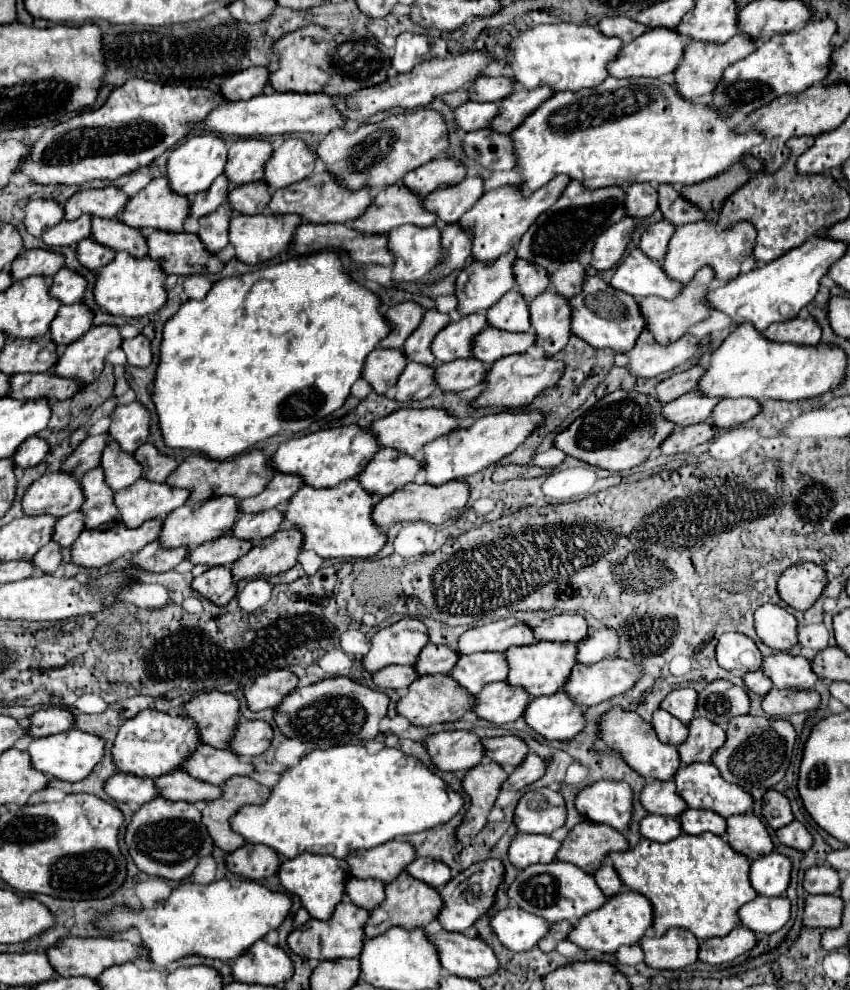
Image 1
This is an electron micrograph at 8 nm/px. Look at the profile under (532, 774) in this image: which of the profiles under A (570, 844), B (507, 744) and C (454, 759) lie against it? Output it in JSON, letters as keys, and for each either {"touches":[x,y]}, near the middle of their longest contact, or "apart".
{"A":"apart","B":{"touches":[520,764]},"C":"apart"}

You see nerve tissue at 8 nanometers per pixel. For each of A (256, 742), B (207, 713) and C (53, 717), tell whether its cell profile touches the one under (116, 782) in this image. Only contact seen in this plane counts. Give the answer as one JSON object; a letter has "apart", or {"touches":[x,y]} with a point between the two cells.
{"A":"apart","B":"apart","C":"apart"}

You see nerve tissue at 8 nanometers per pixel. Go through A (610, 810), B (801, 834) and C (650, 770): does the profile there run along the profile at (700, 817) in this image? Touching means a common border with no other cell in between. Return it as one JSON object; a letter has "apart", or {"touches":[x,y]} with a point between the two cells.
{"A":"apart","B":"apart","C":"apart"}

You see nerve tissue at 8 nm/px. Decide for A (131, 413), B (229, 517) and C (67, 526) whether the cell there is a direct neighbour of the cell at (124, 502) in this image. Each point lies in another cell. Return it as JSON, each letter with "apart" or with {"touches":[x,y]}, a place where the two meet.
{"A":"apart","B":{"touches":[172,510]},"C":"apart"}

